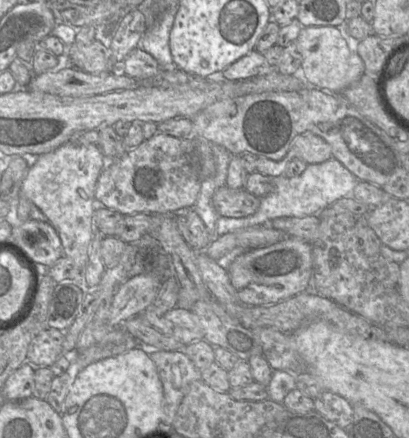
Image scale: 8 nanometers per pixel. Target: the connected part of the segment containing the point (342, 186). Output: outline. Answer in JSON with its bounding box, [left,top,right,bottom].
[215,158,359,236]

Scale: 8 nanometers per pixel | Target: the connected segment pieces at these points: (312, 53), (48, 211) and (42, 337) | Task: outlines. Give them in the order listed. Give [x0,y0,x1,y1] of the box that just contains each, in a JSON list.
[[294,27,366,93],[21,141,107,270],[27,328,65,367]]

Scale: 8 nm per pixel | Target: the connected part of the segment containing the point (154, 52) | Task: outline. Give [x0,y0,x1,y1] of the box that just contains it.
[138,6,178,68]

